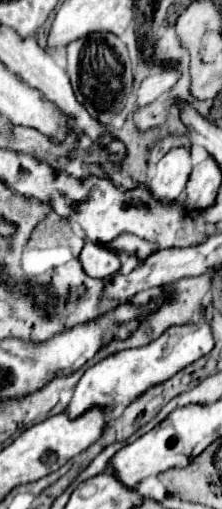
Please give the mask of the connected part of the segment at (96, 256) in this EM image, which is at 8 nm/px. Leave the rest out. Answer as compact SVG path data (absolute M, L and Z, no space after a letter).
M87 241L81 249L79 261L81 261L83 271L95 279L109 279L121 267L119 255L115 255L113 251L107 251L105 247L99 247L95 243L87 243Z

